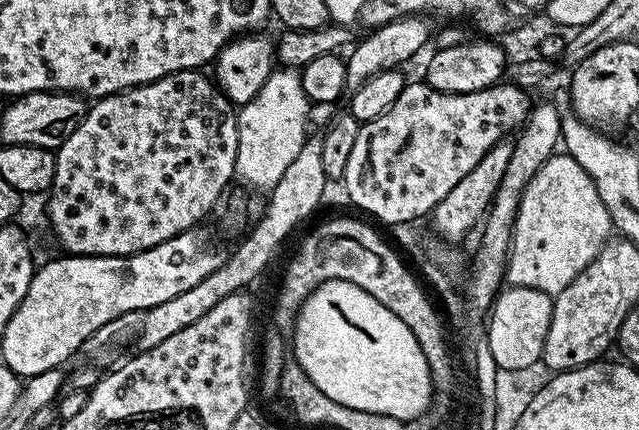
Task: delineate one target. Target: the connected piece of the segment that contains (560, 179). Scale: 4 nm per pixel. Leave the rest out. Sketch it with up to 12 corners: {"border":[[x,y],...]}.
{"border":[[567,155],[519,201],[506,281],[556,295],[612,237]]}

